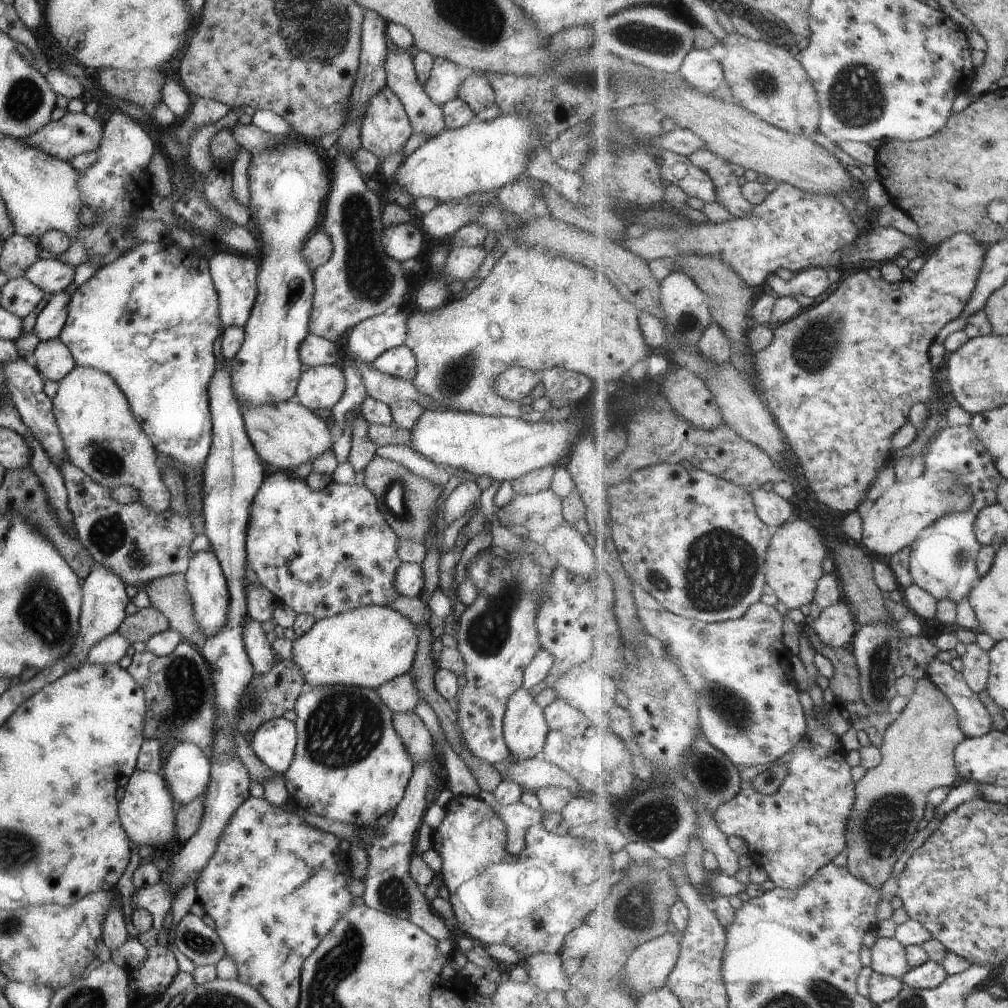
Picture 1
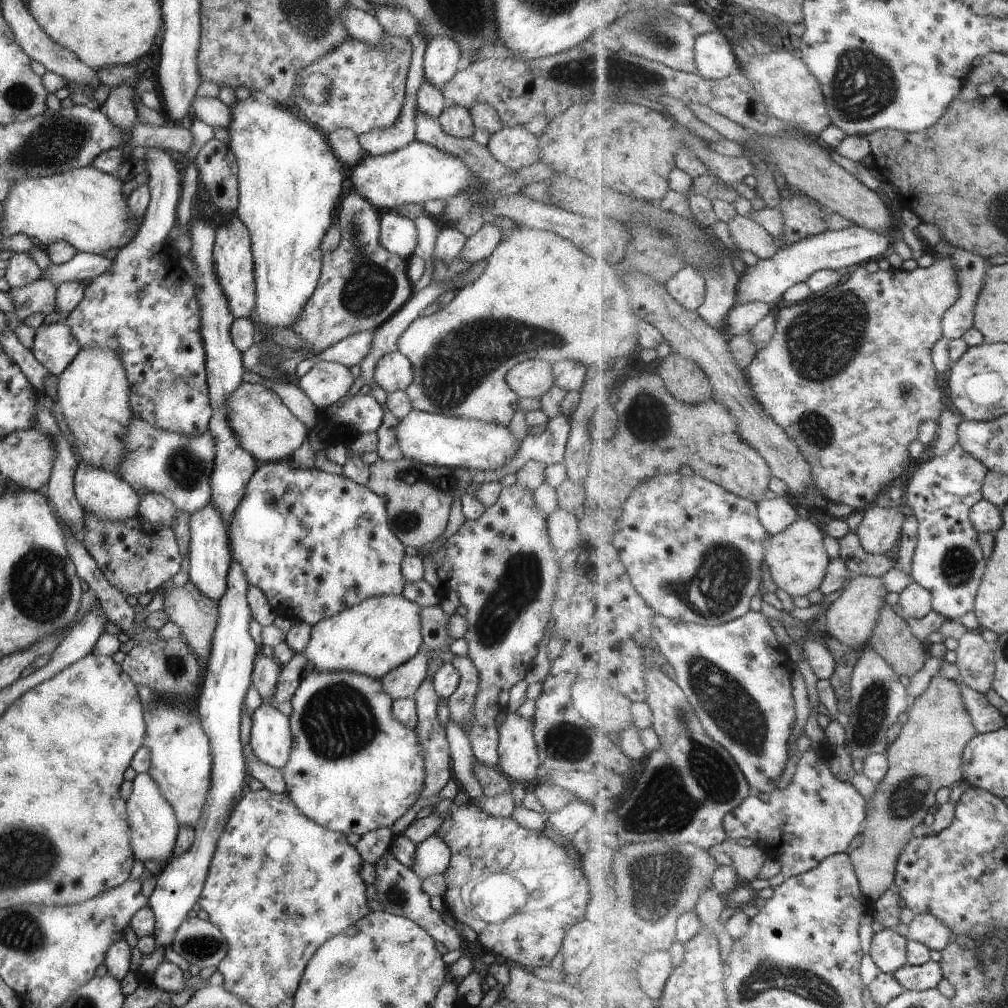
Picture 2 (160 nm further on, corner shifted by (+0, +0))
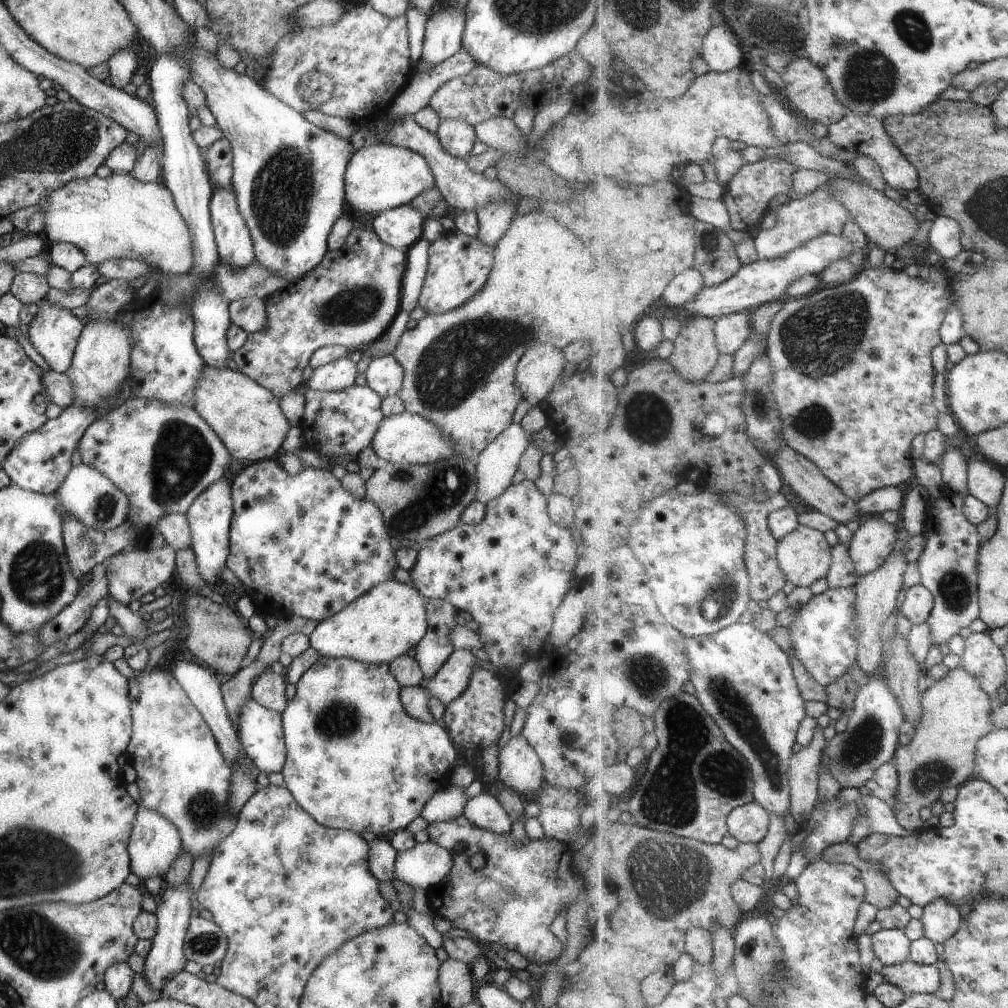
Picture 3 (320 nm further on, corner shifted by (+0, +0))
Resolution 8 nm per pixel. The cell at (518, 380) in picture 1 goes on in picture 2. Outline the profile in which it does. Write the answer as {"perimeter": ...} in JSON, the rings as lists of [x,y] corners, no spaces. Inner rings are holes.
{"perimeter":[[[525,360],[513,366],[504,377],[518,398],[540,398],[553,387],[551,365],[543,360]]]}

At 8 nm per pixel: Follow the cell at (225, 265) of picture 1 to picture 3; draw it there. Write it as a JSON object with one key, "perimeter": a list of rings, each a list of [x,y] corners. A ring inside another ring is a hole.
{"perimeter":[[[215,187],[208,204],[218,260],[232,269],[244,269],[254,259],[248,226],[239,214],[231,187]]]}

